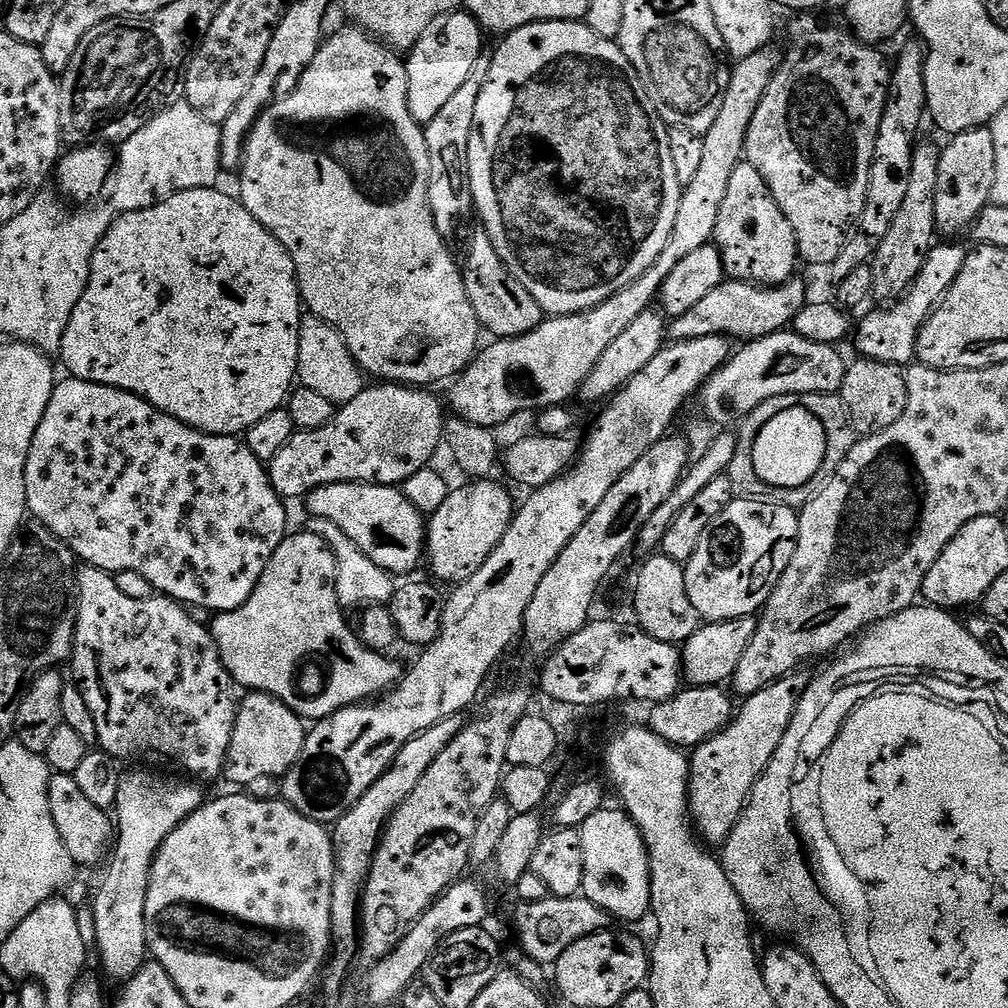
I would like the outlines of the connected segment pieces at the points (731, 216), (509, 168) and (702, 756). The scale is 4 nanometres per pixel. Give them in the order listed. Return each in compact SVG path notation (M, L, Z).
M741 162L730 178L730 187L726 190L726 202L722 202L722 210L718 214L718 226L714 237L716 249L724 263L724 274L727 279L741 280L743 284L758 284L761 286L775 286L784 284L797 275L798 249L794 226L786 222L786 214L774 202L762 174L754 170L754 166Z
M574 20L538 22L509 33L499 43L500 49L494 53L488 80L478 96L469 144L468 181L475 215L480 215L484 223L483 235L494 242L494 250L498 250L498 258L502 258L506 270L510 270L510 274L530 290L530 298L534 298L549 317L569 316L597 308L640 278L662 250L666 250L674 230L682 185L674 171L674 158L670 158L669 125L660 119L657 105L641 73L626 58L619 43L594 34L587 23Z
M793 674L783 676L778 682L766 686L753 696L747 697L744 704L739 705L738 711L733 715L732 721L706 742L691 749L688 766L688 811L692 823L703 843L708 846L723 845L728 835L734 830L738 818L744 813L744 805L748 803L754 786L759 782L760 775L768 769L768 763L774 758L786 730L796 713L800 701L800 693L808 689L809 677Z

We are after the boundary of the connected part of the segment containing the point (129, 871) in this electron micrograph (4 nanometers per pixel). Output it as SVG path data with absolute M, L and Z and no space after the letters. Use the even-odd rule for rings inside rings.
M132 772L129 776L127 773L120 777L114 809L114 847L103 869L104 881L97 892L95 889L90 904L92 920L96 923L100 964L112 980L127 982L149 959L144 907L152 863L168 835L206 803L199 783L188 778L180 779L184 780L171 780L168 776L155 776L152 772Z

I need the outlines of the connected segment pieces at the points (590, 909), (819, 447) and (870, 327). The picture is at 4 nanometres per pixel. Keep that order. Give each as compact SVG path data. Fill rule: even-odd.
M581 894L565 900L549 898L533 904L521 903L516 912L516 936L520 939L519 951L524 952L531 960L545 966L555 965L558 957L574 942L582 938L590 938L599 932L609 931L610 917L602 906L590 902Z
M785 406L758 434L754 442L754 469L772 488L796 488L819 476L826 454L826 430L812 412L801 406Z
M940 242L932 247L918 278L903 297L891 306L881 307L884 308L881 312L870 313L857 328L855 325L856 348L860 351L857 353L863 359L901 366L911 365L916 360L916 343L920 340L920 331L943 302L944 295L952 289L958 274L962 274L962 266L966 266L969 249L956 243L960 242Z

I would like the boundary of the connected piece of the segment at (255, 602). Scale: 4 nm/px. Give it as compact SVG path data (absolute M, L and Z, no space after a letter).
M305 530L305 532L293 531L284 537L284 541L274 550L274 558L266 566L258 586L254 586L254 594L238 610L233 612L222 612L215 617L216 628L214 627L214 639L216 649L220 652L220 661L224 664L224 669L232 675L232 680L241 689L248 692L265 692L274 698L278 698L290 710L294 710L296 715L305 722L319 722L334 713L340 712L343 708L350 708L353 704L363 704L371 701L373 698L379 698L389 690L396 687L402 679L402 667L396 660L388 660L385 653L370 650L362 643L359 638L357 629L348 625L345 609L340 606L338 590L336 589L336 559L334 554L328 548L328 544L321 536L314 531Z

